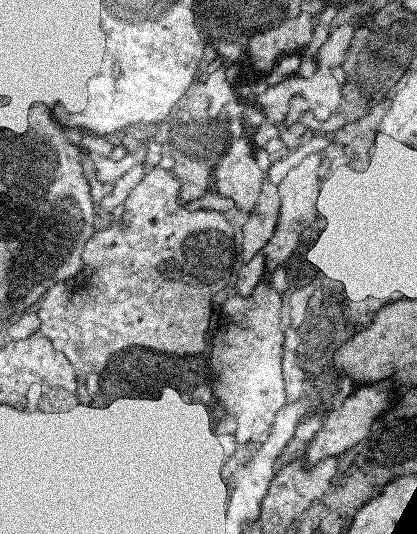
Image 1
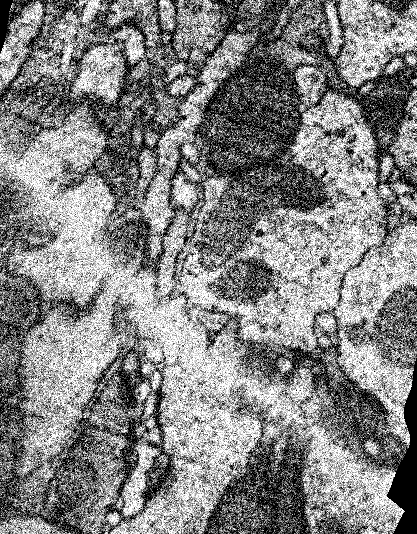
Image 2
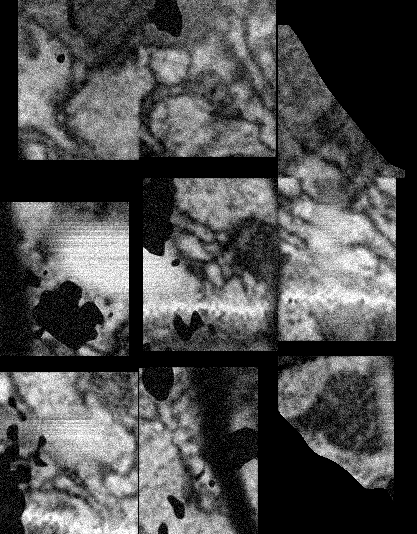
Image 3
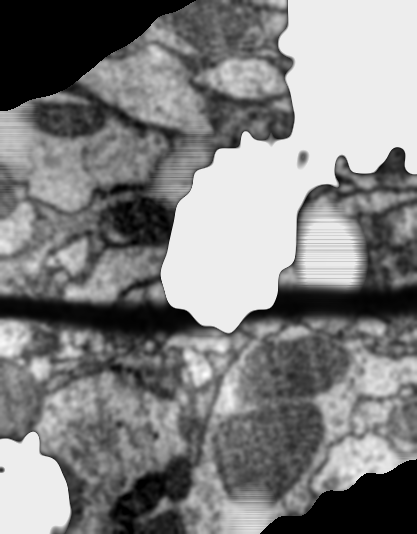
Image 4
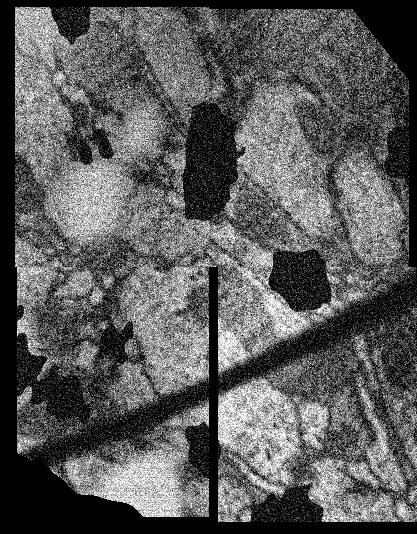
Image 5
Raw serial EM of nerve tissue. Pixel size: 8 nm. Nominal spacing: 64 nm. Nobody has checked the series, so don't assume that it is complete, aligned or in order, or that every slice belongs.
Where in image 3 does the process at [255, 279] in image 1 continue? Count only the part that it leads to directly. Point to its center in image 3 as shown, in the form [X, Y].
[359, 261]

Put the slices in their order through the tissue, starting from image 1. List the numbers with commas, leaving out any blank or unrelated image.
1, 4, 5, 3, 2

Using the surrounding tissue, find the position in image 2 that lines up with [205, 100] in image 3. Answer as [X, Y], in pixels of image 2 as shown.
[331, 41]

